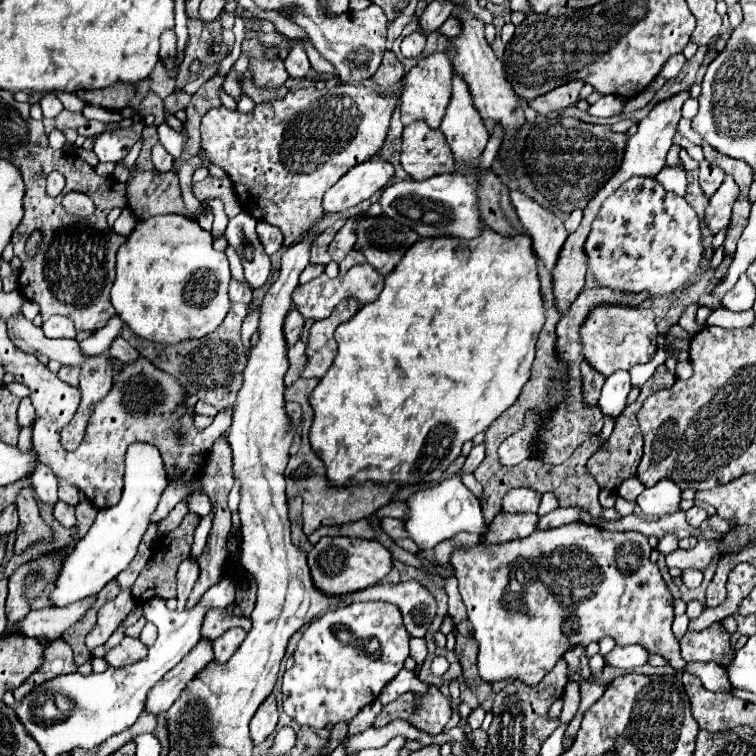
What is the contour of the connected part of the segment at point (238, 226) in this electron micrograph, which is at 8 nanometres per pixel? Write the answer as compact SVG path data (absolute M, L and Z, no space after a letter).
M240 212L228 222L224 232L228 244L236 250L242 260L244 276L252 288L260 288L270 276L270 258L264 252L264 246L254 228L256 220L246 212Z

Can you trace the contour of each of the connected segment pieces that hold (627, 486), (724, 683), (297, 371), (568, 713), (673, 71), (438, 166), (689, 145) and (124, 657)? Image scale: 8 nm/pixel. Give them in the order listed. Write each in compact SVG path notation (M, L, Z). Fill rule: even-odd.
M632 476L632 478L628 478L628 480L622 482L622 486L618 488L618 496L622 496L624 500L634 502L634 500L638 498L638 494L644 492L644 488L646 488L646 486L644 486L636 476Z
M688 662L684 672L698 676L702 680L704 688L710 692L724 692L724 694L732 692L726 670L716 662Z
M298 342L298 344L294 344L290 348L290 372L286 374L286 386L292 386L300 378L302 370L306 368L306 364L308 364L306 344L304 342Z
M570 682L564 690L562 700L564 700L564 708L562 708L562 714L558 720L560 720L560 724L568 724L580 706L580 686L576 682Z
M674 54L674 56L670 56L670 58L666 60L666 64L664 64L664 68L662 68L660 76L662 76L662 78L666 78L666 80L676 78L676 76L678 76L678 72L682 70L682 66L684 66L684 64L686 64L684 54Z
M416 120L404 126L400 164L410 178L426 180L436 174L452 172L456 160L442 130L426 126L424 120Z
M676 134L674 136L674 144L680 144L696 162L702 162L704 160L704 154L702 154L702 148L698 146L698 144L694 144L694 142L690 142L690 140L686 140L686 138L680 138L680 134Z
M124 636L118 646L114 646L112 650L106 652L104 660L114 668L122 668L122 666L142 660L142 656L146 656L146 654L148 654L148 648L144 644L140 644L138 638Z

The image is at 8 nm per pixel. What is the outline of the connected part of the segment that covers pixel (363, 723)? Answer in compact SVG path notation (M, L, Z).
M376 700L374 704L362 708L362 712L348 724L348 734L346 734L346 738L356 736L356 734L368 730L368 728L374 724L374 720L376 720L376 716L378 716L380 712L382 712L382 704L380 704L378 700Z

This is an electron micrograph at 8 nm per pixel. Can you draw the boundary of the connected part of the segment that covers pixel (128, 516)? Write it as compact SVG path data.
M148 442L130 444L126 452L122 498L116 506L102 508L98 512L88 534L66 556L66 564L62 566L60 578L56 580L56 588L50 594L50 600L54 606L66 606L90 594L96 594L110 580L114 580L122 570L128 568L128 564L136 556L136 550L144 532L150 526L150 516L155 511L168 483L166 466L160 456L160 450Z

